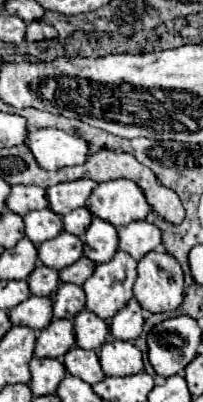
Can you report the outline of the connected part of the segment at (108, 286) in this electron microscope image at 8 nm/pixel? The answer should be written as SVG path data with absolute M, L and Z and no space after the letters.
M116 251L112 261L96 265L94 273L82 285L86 293L86 309L108 321L132 299L134 281L136 261L128 253Z

